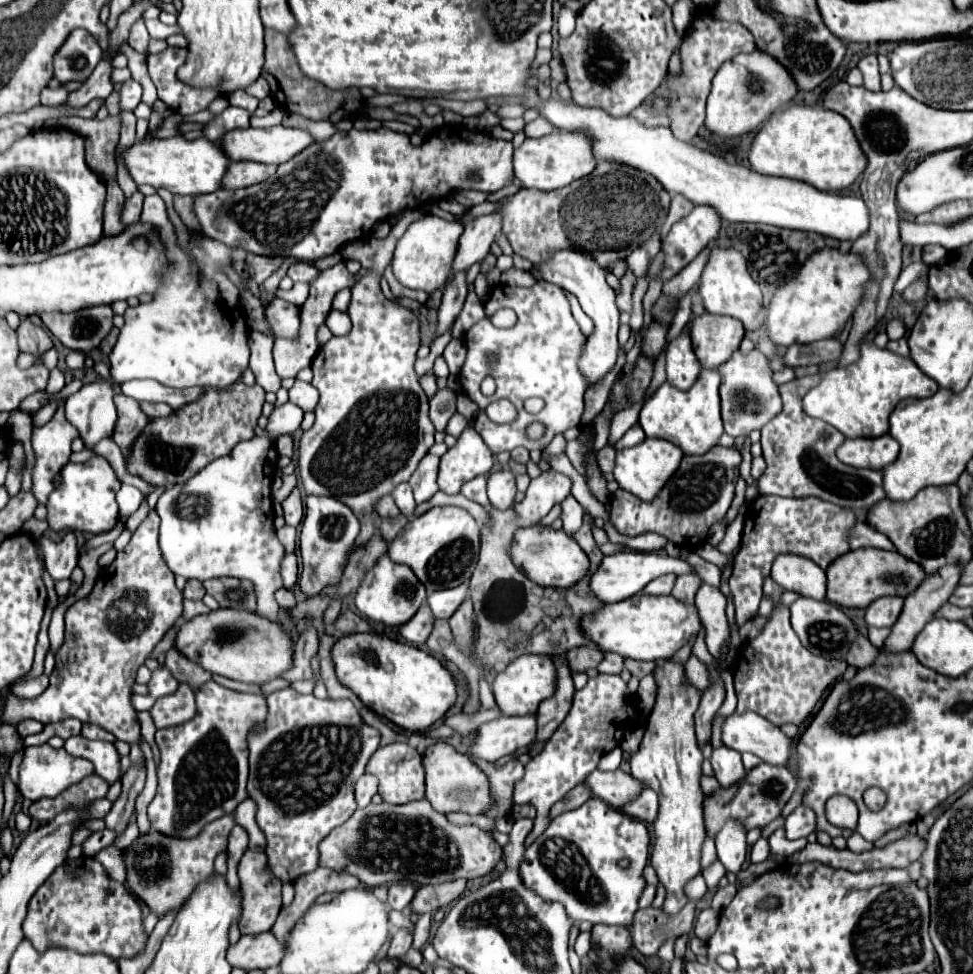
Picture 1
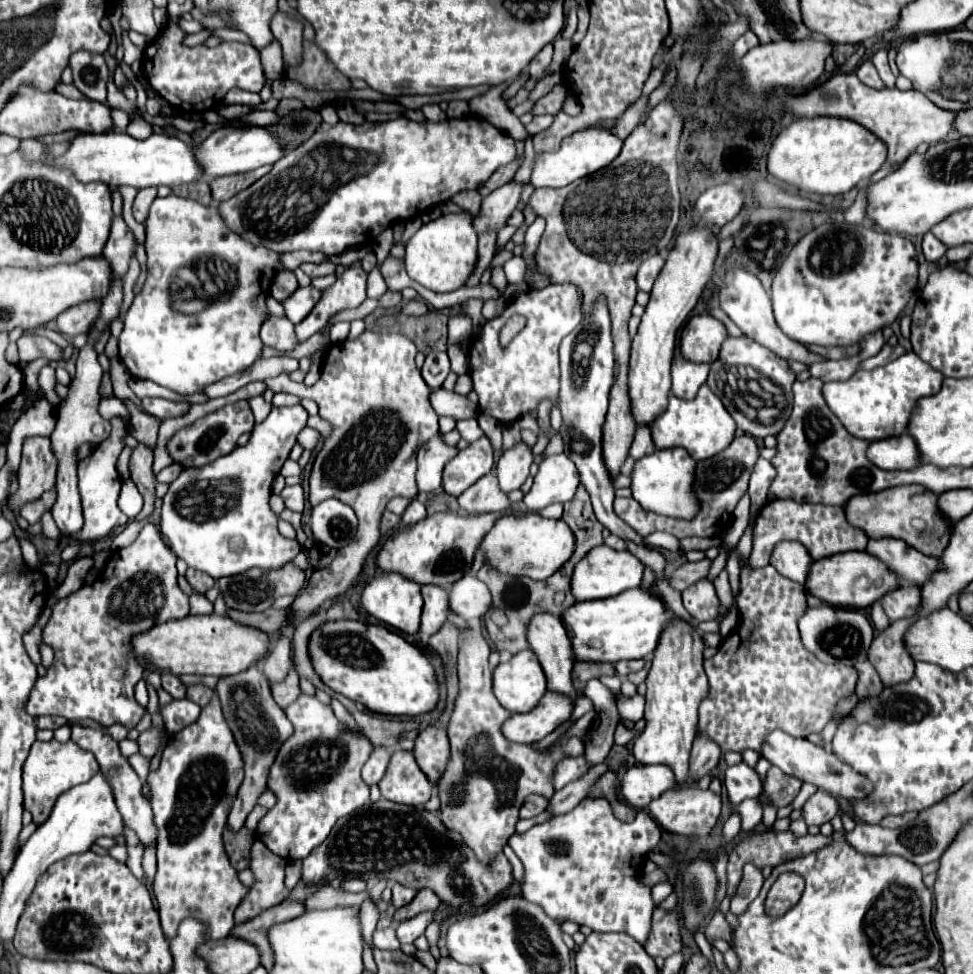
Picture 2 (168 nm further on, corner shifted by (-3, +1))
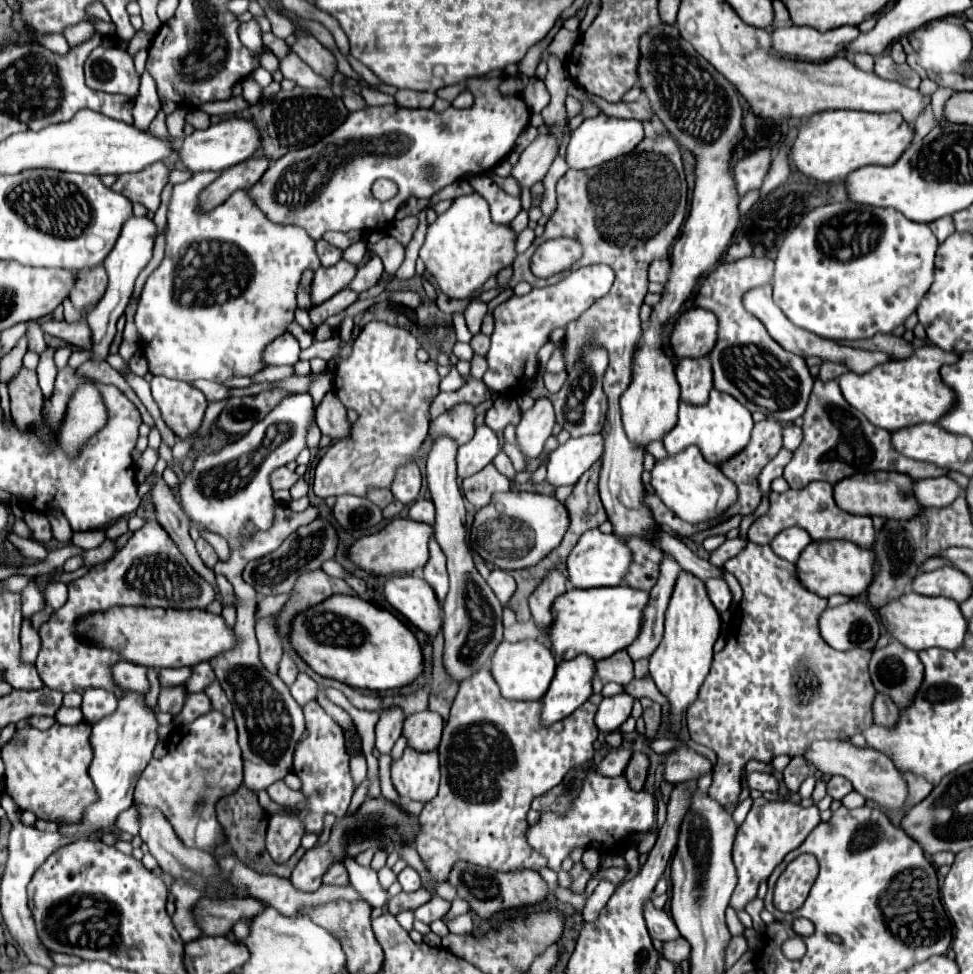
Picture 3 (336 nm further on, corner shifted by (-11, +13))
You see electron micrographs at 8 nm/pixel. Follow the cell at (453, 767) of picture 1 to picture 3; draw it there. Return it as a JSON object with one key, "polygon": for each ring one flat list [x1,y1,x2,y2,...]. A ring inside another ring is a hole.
{"polygon":[[424,710,418,714,410,714,404,720,402,736,408,740,408,748,414,748,418,752,430,752,436,750,440,744,444,720,440,714]]}

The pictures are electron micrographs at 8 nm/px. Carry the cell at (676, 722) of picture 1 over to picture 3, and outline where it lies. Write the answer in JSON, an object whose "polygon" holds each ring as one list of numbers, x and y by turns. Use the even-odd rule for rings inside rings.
{"polygon":[[680,572,674,594,670,598,664,622,664,636,650,656,650,674,658,686,658,690,668,698,672,706,672,714,668,720,668,730,680,730,680,714,696,700,698,690,708,676,712,664,712,646,720,634,720,614,708,598,706,586,700,578,690,572]]}

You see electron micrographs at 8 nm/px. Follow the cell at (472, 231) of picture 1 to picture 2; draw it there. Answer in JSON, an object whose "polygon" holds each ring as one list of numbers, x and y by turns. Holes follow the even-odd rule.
{"polygon":[[510,182,498,190,494,190,490,196,482,200,480,212,474,216,474,228,478,234,484,232,498,232,506,226,506,220,514,212,516,204,520,202,522,186,516,182]]}

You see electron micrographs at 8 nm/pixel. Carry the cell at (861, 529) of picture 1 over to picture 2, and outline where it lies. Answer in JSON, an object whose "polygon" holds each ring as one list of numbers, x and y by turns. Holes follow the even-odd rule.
{"polygon":[[870,538,866,552,870,552,872,556,880,556,880,560,894,568,906,582,922,584,922,580,926,580,926,576,930,576,930,572,938,568,938,560,922,556,922,552,896,538]]}

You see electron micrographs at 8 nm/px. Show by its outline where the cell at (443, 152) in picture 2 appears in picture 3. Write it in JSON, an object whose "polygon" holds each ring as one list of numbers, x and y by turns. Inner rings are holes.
{"polygon":[[506,76,494,78,470,78,466,80,466,88,474,96,474,104,466,110,458,110,454,106,446,108,444,112,436,114,434,110,408,110,396,104,386,106,386,118,382,106,368,106,364,110,350,112,346,122,332,132,332,136,322,138,322,142,288,152,286,156,270,162,264,176,250,188,250,196,258,204,258,208,278,224,296,224,308,232,312,240,318,240,328,230,350,232,350,230,386,230,396,210,410,198,432,198,444,186,468,176,468,174,486,174,492,170,500,160,504,160,520,132,528,126,530,110,522,98,522,94,500,94,498,86,506,80],[428,166,434,166,436,178,428,180],[378,178,392,178,400,192,388,202,380,202,372,196,372,184]]}

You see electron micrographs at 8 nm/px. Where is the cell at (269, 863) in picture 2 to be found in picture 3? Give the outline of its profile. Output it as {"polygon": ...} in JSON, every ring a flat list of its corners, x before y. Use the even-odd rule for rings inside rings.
{"polygon":[[280,810,270,818,266,834,266,850,274,862,284,864,300,846,304,828,290,810]]}

